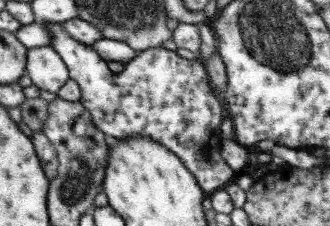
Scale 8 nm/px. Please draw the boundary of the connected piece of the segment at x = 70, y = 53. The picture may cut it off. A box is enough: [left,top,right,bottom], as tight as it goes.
[44,23,239,195]

